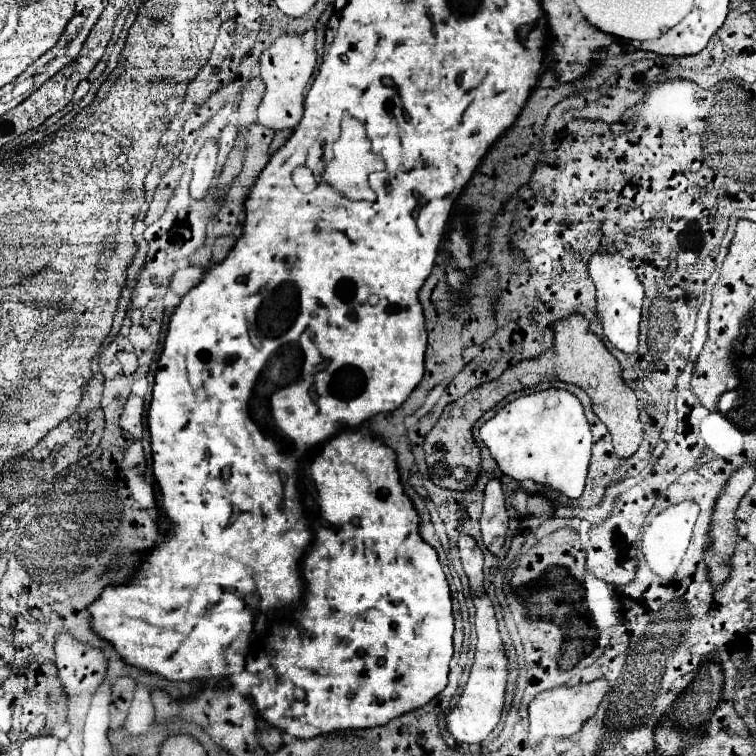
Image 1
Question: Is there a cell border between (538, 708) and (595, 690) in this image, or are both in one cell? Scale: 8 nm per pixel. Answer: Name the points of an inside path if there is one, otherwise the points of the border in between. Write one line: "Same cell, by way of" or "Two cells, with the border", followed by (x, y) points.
Same cell, by way of (569, 713)

